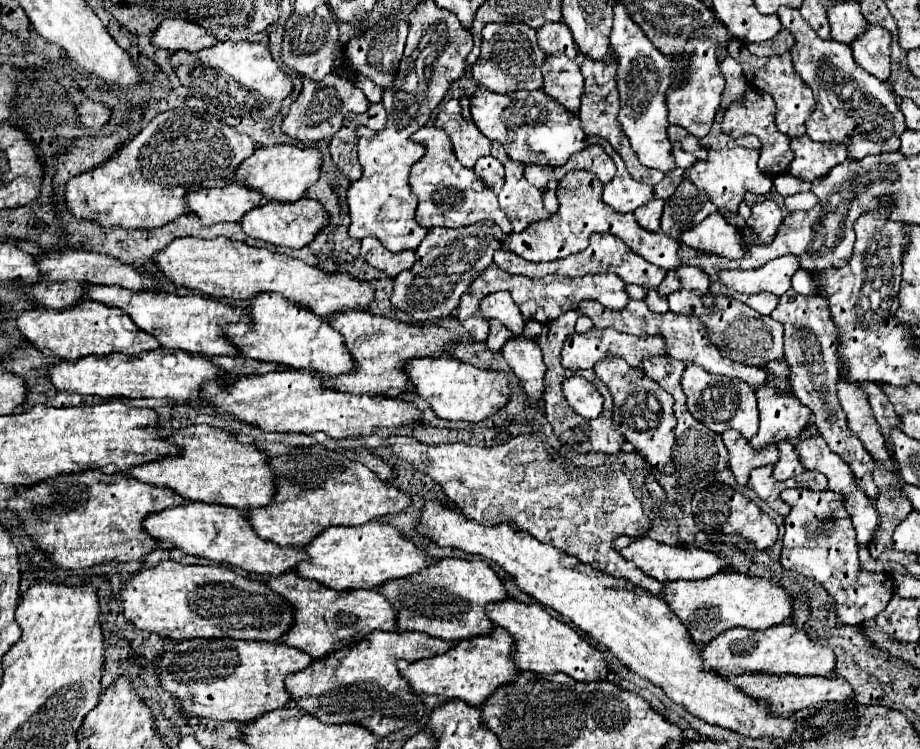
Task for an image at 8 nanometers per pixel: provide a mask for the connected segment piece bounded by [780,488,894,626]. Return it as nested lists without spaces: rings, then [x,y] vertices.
[[[790,488],[782,490],[780,498],[792,508],[786,516],[780,564],[814,580],[828,592],[828,596],[832,596],[836,624],[860,626],[874,620],[894,596],[892,578],[882,572],[864,572],[860,568],[858,546],[854,540],[856,532],[852,522],[848,522],[848,514],[844,514],[840,494],[832,494],[830,490],[812,492],[806,488]]]

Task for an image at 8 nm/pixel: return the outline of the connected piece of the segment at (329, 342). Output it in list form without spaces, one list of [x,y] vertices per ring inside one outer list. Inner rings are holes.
[[[258,292],[246,306],[246,316],[250,324],[232,322],[224,328],[228,342],[238,348],[240,356],[292,366],[296,370],[318,370],[332,376],[352,370],[352,356],[344,346],[344,338],[312,310],[292,304],[274,292]]]

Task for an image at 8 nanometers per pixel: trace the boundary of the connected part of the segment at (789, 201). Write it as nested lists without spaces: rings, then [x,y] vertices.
[[[808,192],[808,194],[796,194],[792,198],[786,198],[784,204],[786,204],[788,212],[796,212],[796,210],[808,212],[808,210],[812,210],[816,206],[816,202],[818,202],[818,198],[812,192]]]

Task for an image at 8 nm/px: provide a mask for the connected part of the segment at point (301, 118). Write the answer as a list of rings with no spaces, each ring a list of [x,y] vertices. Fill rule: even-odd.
[[[328,74],[324,80],[314,82],[310,78],[302,80],[300,96],[292,102],[288,116],[282,120],[282,132],[290,138],[302,140],[302,142],[318,142],[318,140],[330,140],[342,126],[342,120],[346,112],[364,112],[368,108],[368,98],[364,98],[364,92],[350,80],[340,74]]]

